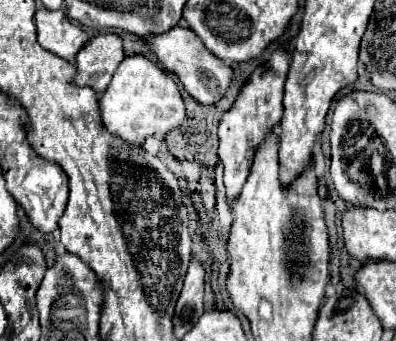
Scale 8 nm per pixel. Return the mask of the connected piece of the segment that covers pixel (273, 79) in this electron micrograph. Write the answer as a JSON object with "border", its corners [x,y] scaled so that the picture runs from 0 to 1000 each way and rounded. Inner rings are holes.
{"border":[[[705,144],[684,161],[679,196],[654,226],[654,208],[634,220],[634,232],[614,249],[593,308],[563,337],[553,361],[553,478],[563,484],[563,543],[573,560],[573,595],[583,601],[598,572],[609,566],[609,548],[634,501],[639,466],[669,402],[710,361],[715,337],[715,249],[730,208],[730,155],[720,144]]]}

